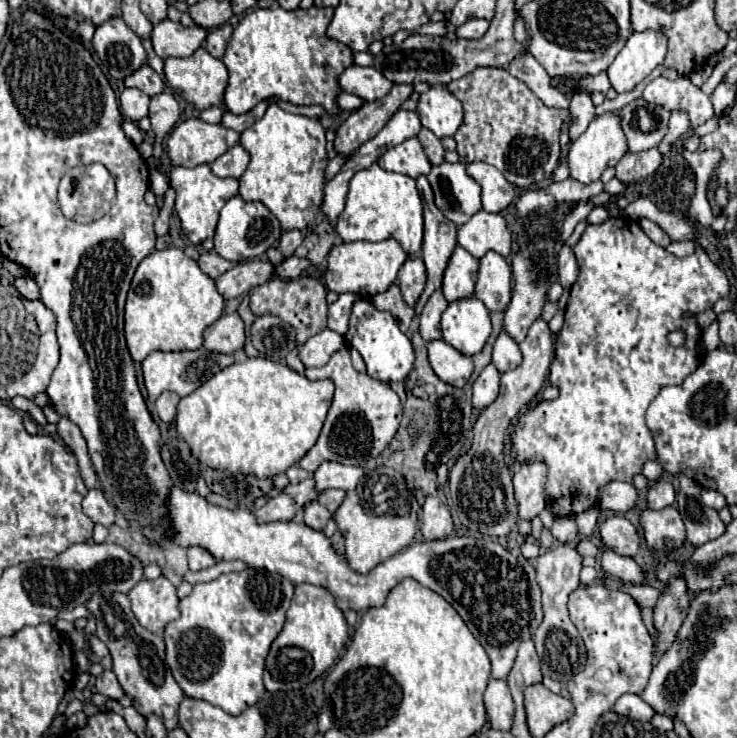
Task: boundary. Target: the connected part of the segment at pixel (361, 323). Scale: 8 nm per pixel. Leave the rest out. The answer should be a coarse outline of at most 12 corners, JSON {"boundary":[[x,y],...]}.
{"boundary":[[352,304],[348,346],[368,374],[400,382],[414,350],[390,312]]}

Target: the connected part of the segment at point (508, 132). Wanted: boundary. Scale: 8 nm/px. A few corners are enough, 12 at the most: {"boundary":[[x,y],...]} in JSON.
{"boundary":[[504,68],[448,84],[460,162],[552,178],[568,110]]}

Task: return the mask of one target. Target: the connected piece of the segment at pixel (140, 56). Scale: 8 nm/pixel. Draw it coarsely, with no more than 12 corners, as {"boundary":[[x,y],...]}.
{"boundary":[[118,16],[96,28],[102,72],[116,82],[146,62],[142,40]]}

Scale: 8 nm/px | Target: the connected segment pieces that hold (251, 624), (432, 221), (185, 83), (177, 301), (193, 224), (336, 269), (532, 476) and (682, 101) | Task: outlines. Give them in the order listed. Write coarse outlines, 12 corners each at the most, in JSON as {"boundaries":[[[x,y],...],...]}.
{"boundaries":[[[196,584],[164,630],[184,696],[230,716],[266,692],[294,584]],[[426,176],[416,178],[424,200],[422,258],[428,296],[440,288],[448,256],[456,248],[456,224],[436,208]],[[198,48],[166,58],[168,84],[198,110],[222,104],[228,70]],[[174,246],[138,264],[128,350],[198,350],[222,312],[214,280]],[[208,164],[172,168],[176,214],[192,244],[214,236],[238,194],[236,178]],[[396,240],[342,242],[324,282],[338,294],[380,294],[408,256]],[[522,462],[514,474],[520,518],[532,520],[548,504],[548,466]],[[656,76],[642,98],[684,108],[692,128],[714,116],[710,98],[688,80]]]}

